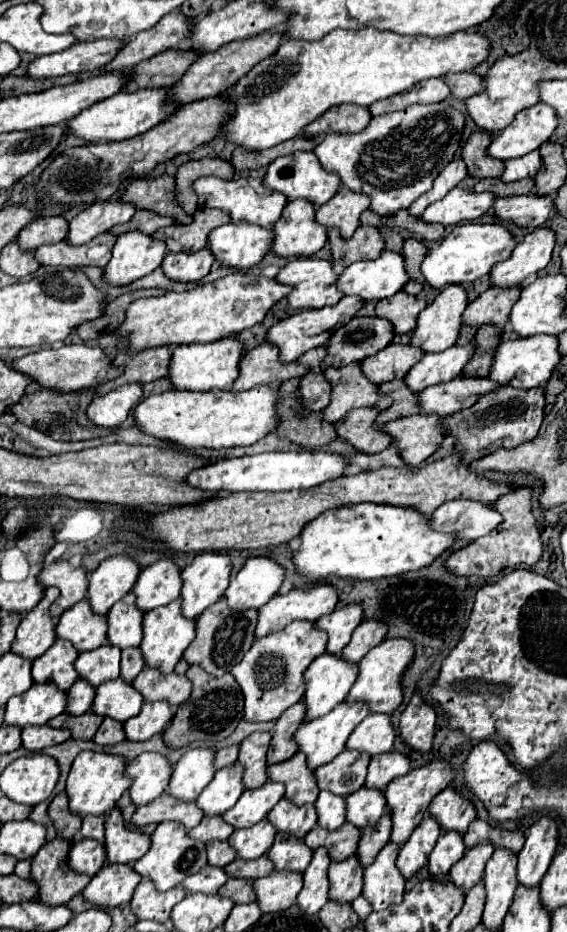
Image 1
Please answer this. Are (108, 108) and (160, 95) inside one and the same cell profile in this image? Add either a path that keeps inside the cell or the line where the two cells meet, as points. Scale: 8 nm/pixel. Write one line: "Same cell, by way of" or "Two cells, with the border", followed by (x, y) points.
Same cell, by way of (118, 116)

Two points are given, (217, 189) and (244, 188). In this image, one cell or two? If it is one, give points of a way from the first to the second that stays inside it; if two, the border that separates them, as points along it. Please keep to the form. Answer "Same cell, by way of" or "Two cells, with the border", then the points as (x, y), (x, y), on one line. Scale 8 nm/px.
Same cell, by way of (230, 201)

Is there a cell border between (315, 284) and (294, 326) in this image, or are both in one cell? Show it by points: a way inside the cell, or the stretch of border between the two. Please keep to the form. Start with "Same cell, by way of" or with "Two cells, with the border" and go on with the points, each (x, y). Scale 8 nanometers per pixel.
Two cells, with the border (294, 312), (302, 311), (305, 309), (318, 309), (335, 306), (343, 298), (343, 295)

